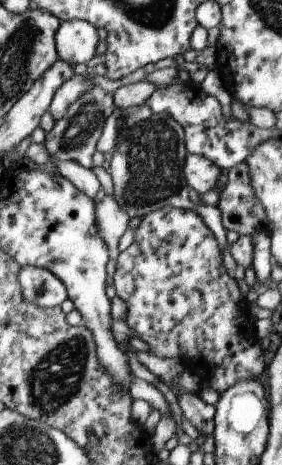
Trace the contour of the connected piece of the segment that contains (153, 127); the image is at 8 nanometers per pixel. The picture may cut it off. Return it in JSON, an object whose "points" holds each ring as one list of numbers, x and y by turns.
{"points":[[134,106,122,108,116,125,118,142,110,151,108,175,113,186,112,199,118,207,128,215,128,219,142,217,161,207,194,211,213,233,219,252,222,253,222,249,228,245,220,211,216,206,196,205,188,199,189,187,182,173,185,145,178,123,169,113,152,114,146,106]]}

